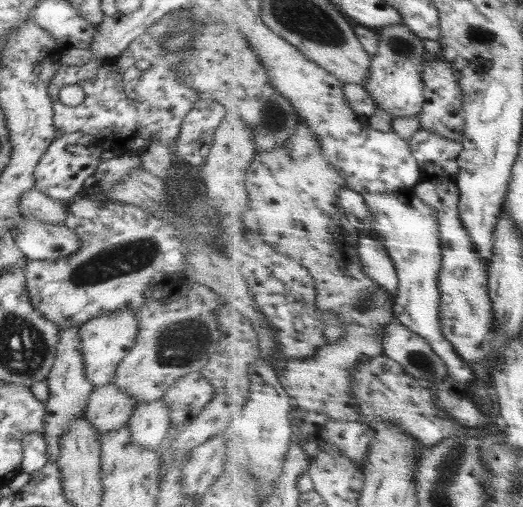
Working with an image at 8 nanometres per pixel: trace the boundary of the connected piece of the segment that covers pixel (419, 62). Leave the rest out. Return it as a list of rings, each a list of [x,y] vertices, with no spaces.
[[[407,23],[376,28],[375,31],[381,44],[379,54],[373,61],[371,77],[364,83],[364,87],[374,96],[376,104],[394,117],[414,117],[421,114],[427,105],[425,65],[433,59],[423,43],[424,37],[415,33]]]

